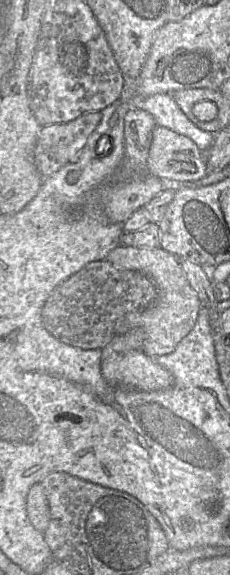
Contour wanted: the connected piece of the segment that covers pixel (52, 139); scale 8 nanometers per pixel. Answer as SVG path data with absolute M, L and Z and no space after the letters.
M91 111L69 122L42 126L34 151L39 173L45 178L69 162L78 161L77 153L83 149L101 118L101 111Z

